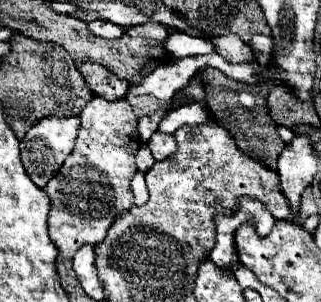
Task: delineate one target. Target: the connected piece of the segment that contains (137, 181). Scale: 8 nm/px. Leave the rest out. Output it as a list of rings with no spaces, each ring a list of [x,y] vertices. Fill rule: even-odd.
[[[136,173],[132,177],[132,183],[130,183],[130,189],[132,189],[132,205],[144,205],[148,201],[148,189],[146,189],[146,181],[144,181],[144,173]]]

